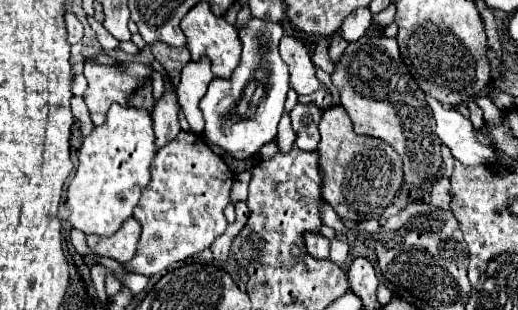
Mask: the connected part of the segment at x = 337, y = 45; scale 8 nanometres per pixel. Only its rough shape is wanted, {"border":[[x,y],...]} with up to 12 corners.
{"border":[[333,35],[329,45],[329,57],[335,65],[339,63],[345,47],[345,39]]}

